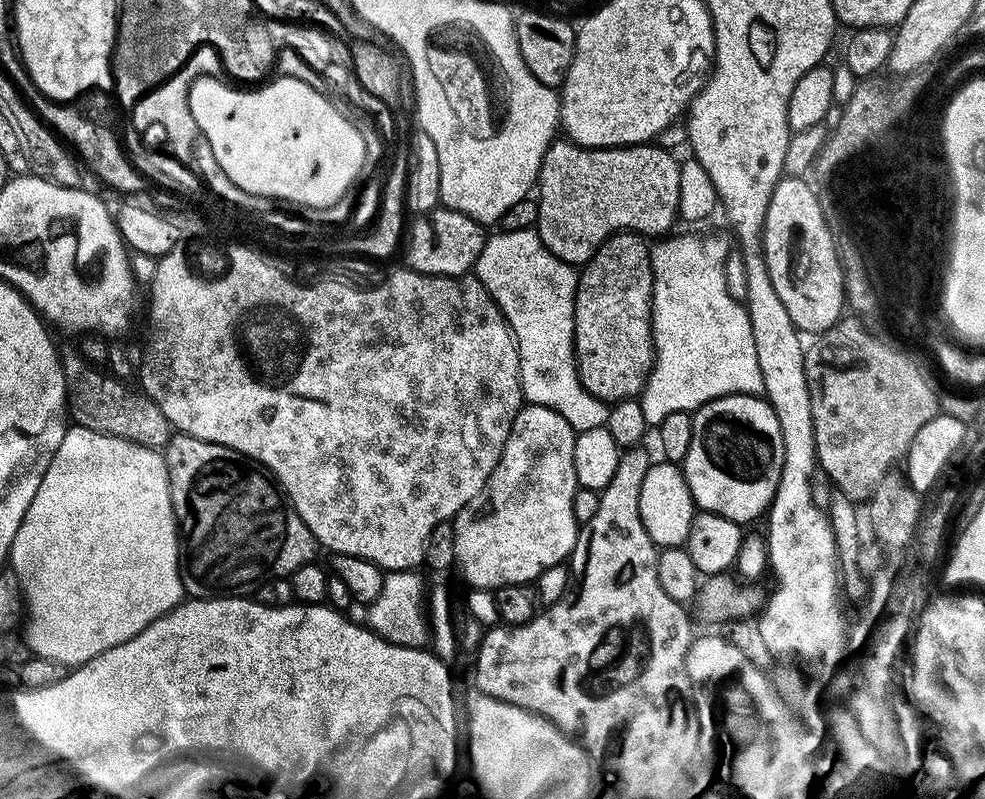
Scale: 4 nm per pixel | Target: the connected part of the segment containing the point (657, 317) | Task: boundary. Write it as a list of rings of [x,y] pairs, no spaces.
[[[672,234],[667,238],[657,239],[651,245],[650,262],[652,263],[652,273],[654,274],[654,286],[652,287],[652,345],[656,348],[656,359],[652,362],[652,369],[648,375],[647,382],[644,383],[644,391],[642,393],[644,413],[649,426],[660,424],[662,418],[666,418],[670,414],[678,414],[679,412],[695,413],[696,409],[701,408],[703,404],[708,404],[711,400],[717,400],[719,396],[735,396],[737,394],[760,396],[764,391],[762,370],[758,370],[758,350],[754,350],[754,330],[750,326],[748,309],[741,301],[735,300],[730,296],[726,286],[724,263],[727,262],[730,245],[720,236],[708,236],[703,240],[700,236],[676,235]]]

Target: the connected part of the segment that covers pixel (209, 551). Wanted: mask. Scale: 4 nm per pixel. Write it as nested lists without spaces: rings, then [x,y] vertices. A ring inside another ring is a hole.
[[[176,432],[172,435],[168,439],[167,446],[163,448],[162,455],[164,457],[168,481],[170,482],[170,498],[172,499],[172,509],[176,515],[178,539],[183,551],[186,553],[186,572],[187,575],[189,572],[196,579],[190,580],[188,578],[184,580],[184,591],[189,597],[242,596],[248,598],[255,593],[261,582],[291,577],[292,572],[298,570],[298,566],[306,566],[317,559],[316,552],[318,553],[318,545],[314,534],[310,534],[306,522],[302,522],[302,518],[298,518],[298,514],[294,511],[292,505],[288,503],[280,485],[276,483],[275,474],[269,468],[262,466],[256,460],[249,460],[241,452],[235,452],[221,444],[206,442],[202,438],[194,438],[188,432]]]

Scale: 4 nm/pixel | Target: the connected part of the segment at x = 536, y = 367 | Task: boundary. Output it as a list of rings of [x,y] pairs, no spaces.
[[[531,228],[497,231],[495,235],[485,239],[474,275],[492,295],[512,328],[518,346],[520,385],[525,401],[562,414],[577,434],[605,427],[609,405],[594,398],[594,394],[582,386],[576,369],[574,298],[577,269],[550,254],[540,240],[540,233]]]

